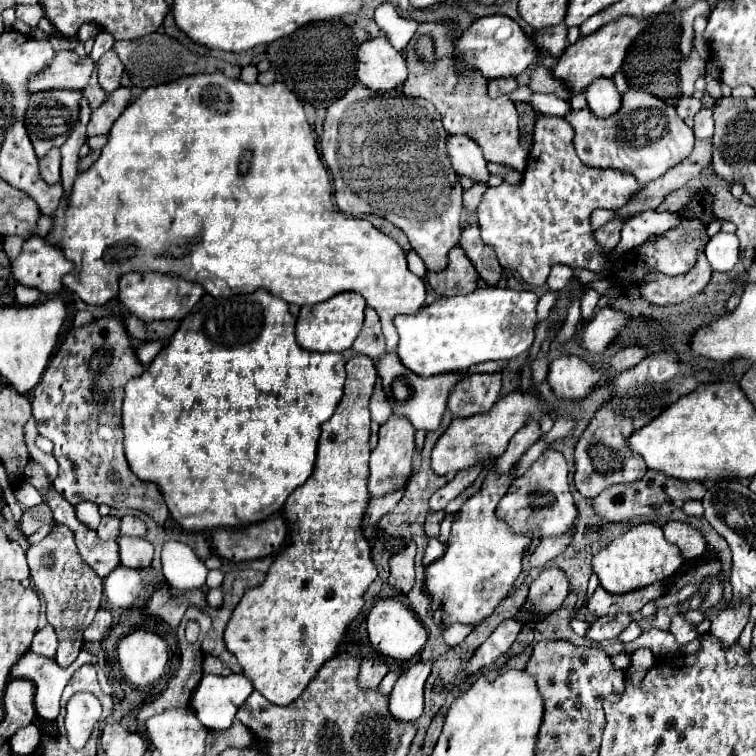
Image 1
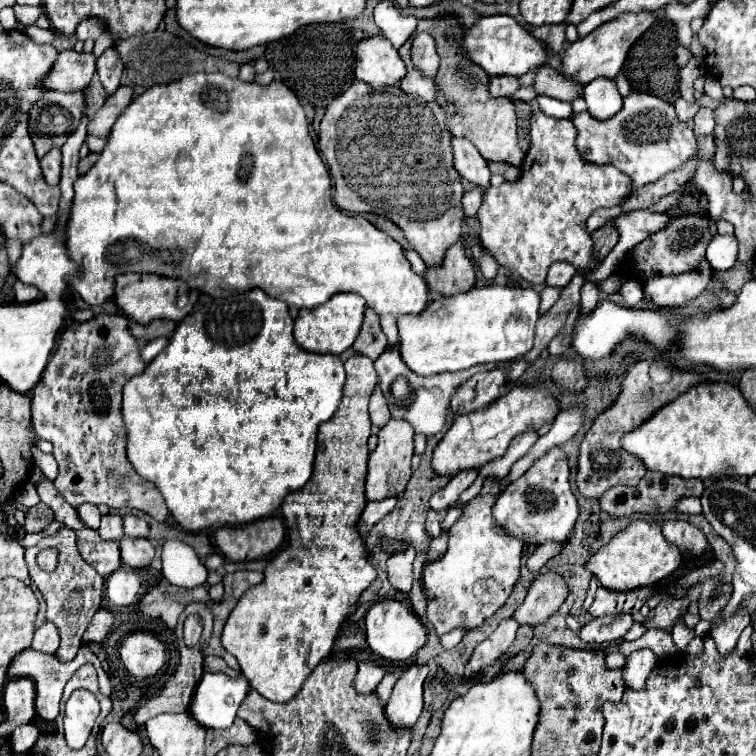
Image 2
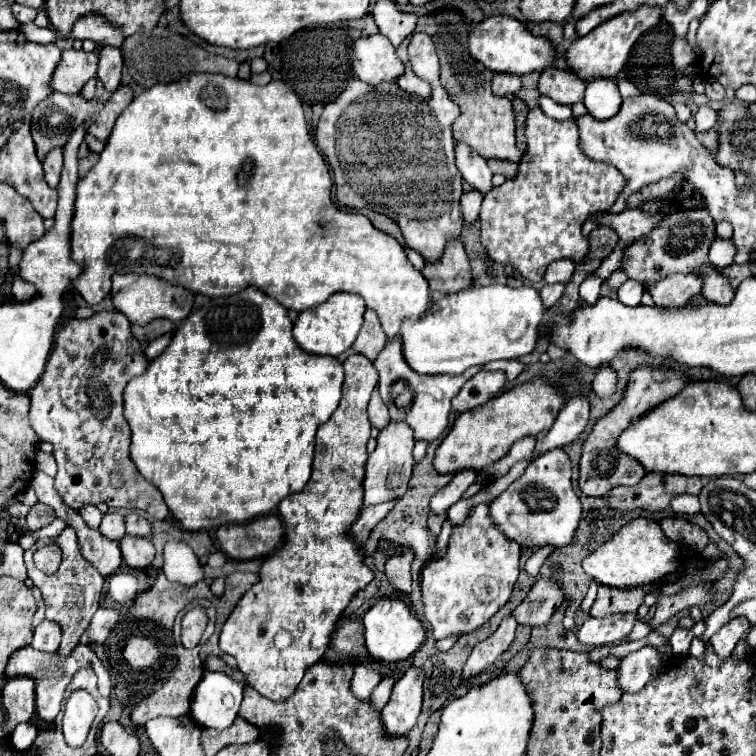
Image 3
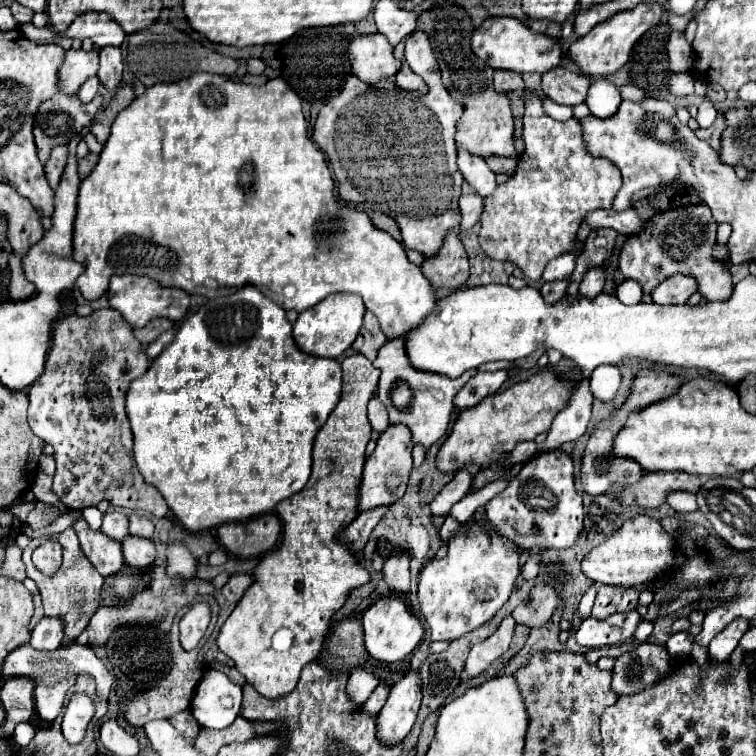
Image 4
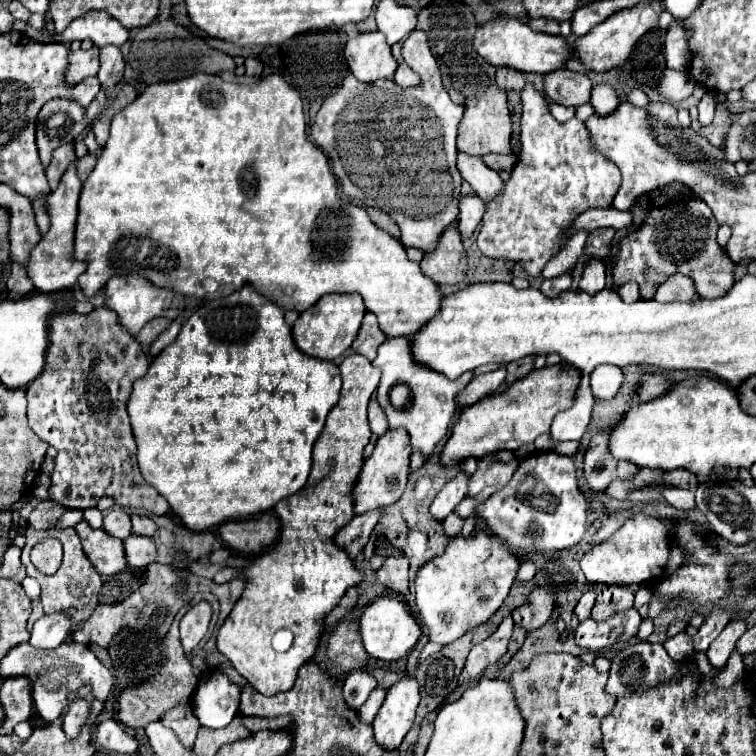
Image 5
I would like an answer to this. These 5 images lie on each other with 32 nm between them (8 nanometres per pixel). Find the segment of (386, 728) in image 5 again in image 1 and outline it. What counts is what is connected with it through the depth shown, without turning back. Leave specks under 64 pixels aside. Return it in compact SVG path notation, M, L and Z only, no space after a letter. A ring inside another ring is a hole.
M418 662L412 668L408 668L398 682L394 684L394 690L388 700L388 710L394 720L400 722L416 722L424 708L424 682L430 674L430 662Z

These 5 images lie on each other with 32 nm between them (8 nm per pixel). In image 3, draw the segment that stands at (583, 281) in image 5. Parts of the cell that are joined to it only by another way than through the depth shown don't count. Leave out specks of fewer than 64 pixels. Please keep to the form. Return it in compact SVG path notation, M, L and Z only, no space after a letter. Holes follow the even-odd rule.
M594 272L586 276L586 280L580 284L580 300L586 300L586 304L594 304L596 298L600 296L600 288L602 288L604 280L600 276L596 276Z

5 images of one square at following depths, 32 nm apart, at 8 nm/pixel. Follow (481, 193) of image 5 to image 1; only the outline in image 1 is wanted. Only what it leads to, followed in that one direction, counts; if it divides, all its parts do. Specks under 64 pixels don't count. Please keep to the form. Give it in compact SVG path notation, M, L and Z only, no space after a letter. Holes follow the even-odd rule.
M452 134L448 138L448 154L452 160L452 168L456 170L458 176L466 176L472 182L488 184L490 172L476 142L472 142L468 136Z

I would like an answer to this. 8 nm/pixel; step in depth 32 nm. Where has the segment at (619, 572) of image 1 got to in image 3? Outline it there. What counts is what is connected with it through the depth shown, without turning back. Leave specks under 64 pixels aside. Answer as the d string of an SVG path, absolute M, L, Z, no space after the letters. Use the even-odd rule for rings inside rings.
M640 516L624 524L610 540L606 540L592 554L588 554L582 566L588 572L588 576L598 584L606 584L612 588L634 588L650 584L662 578L664 574L674 572L678 566L678 558L678 544L662 532L660 524Z

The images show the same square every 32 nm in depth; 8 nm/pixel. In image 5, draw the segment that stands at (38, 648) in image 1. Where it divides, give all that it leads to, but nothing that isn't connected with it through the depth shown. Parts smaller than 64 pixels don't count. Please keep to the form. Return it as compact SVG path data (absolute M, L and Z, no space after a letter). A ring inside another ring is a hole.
M66 612L44 614L40 620L34 622L30 644L34 648L56 648L70 638L70 630L72 620L68 620Z

